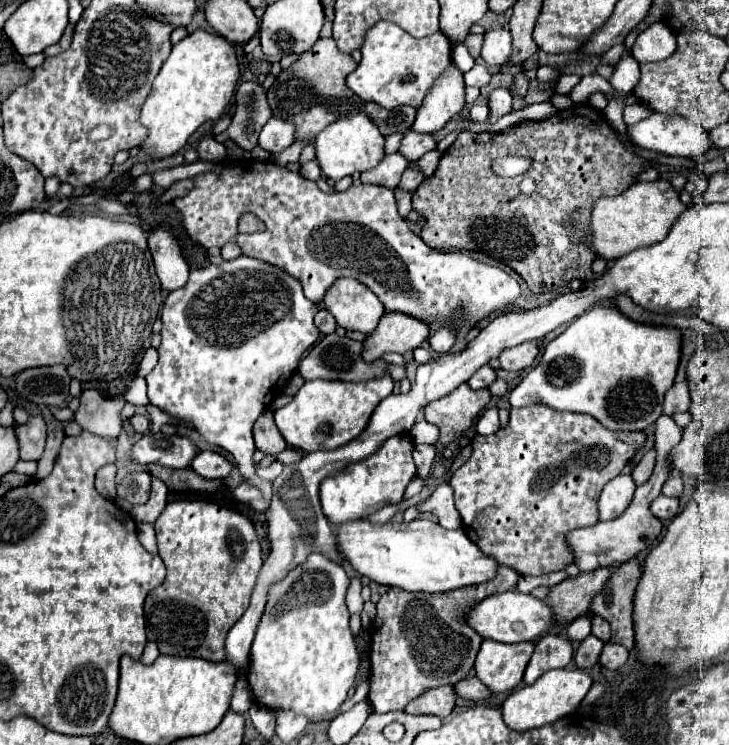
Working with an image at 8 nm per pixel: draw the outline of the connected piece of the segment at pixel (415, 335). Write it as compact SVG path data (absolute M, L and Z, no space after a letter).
M385 313L377 329L367 335L363 347L363 359L375 361L385 353L409 353L421 347L429 339L429 327L409 315Z

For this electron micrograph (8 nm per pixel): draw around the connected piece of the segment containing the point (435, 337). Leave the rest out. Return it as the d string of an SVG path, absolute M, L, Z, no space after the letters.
M443 327L443 329L439 329L439 331L435 331L431 335L429 343L431 343L433 351L439 351L439 353L449 351L453 347L453 343L455 343L455 331L449 329L449 327Z

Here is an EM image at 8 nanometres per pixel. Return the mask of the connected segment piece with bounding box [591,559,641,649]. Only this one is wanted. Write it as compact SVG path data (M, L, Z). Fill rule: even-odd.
M635 559L613 567L613 575L603 591L593 599L591 611L611 625L611 643L621 643L633 649L633 595L641 571Z

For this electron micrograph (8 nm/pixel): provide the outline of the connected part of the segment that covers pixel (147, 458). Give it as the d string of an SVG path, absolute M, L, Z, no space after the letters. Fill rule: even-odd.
M147 433L139 441L135 441L129 459L139 465L157 463L171 469L185 469L197 457L199 447L181 435L163 435L163 433Z

